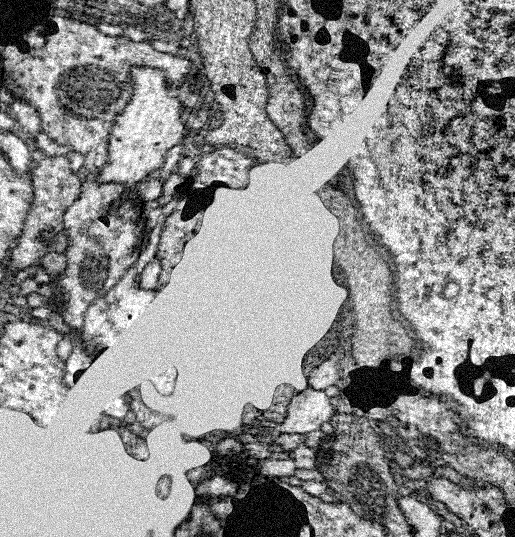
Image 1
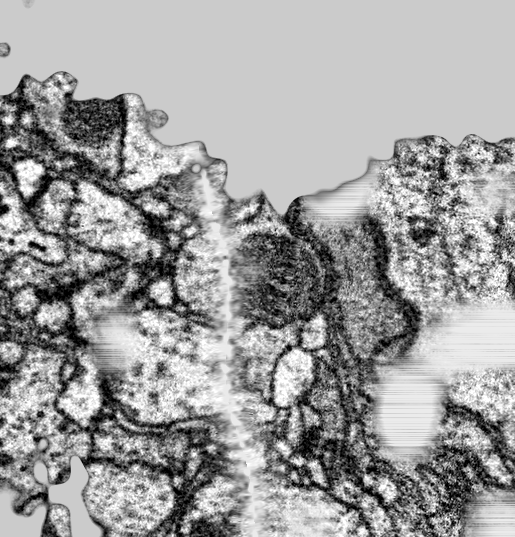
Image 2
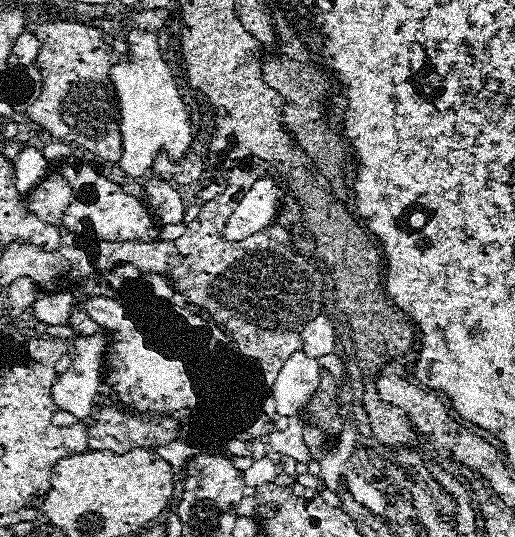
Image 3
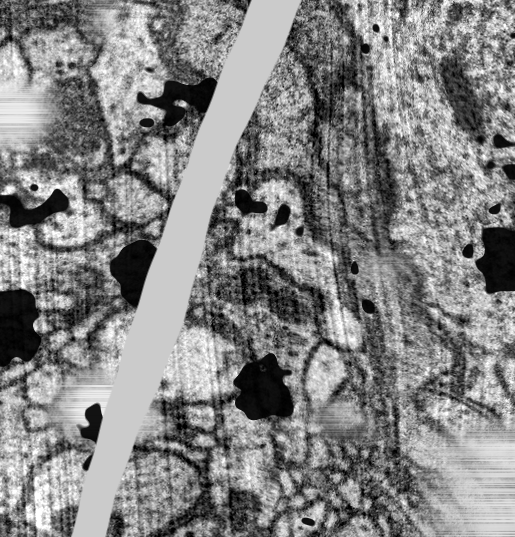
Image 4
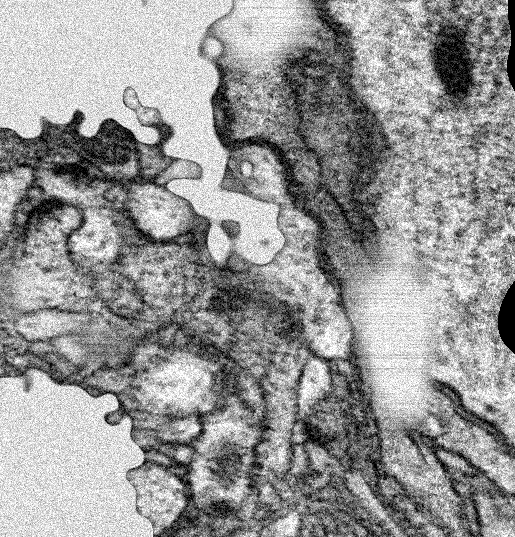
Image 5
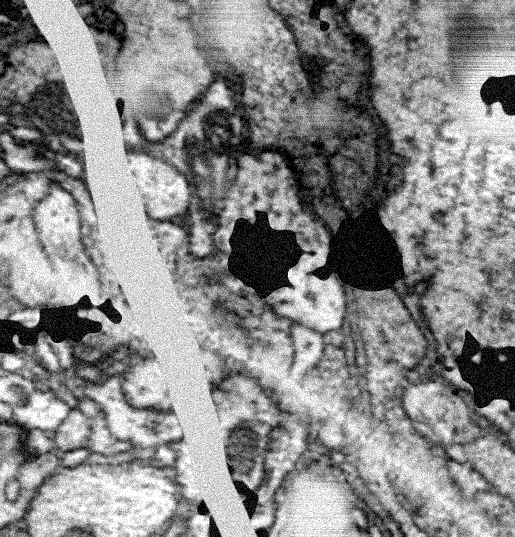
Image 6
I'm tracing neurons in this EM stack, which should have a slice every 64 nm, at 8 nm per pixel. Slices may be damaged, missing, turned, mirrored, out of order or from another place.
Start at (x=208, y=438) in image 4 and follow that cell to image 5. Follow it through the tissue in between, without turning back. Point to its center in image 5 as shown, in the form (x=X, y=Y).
(x=182, y=454)

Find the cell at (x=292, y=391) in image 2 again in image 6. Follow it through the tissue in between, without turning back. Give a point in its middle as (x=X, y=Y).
(x=309, y=347)

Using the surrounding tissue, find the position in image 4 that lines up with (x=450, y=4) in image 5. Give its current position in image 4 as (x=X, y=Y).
(x=449, y=18)

